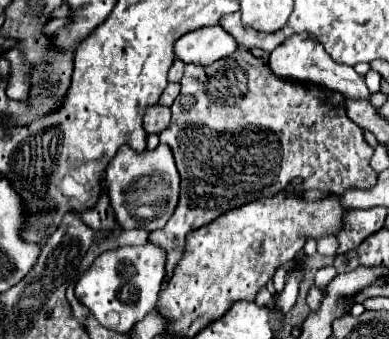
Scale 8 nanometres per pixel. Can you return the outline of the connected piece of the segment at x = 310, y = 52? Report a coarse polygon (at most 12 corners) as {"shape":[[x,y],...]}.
{"shape":[[293,34],[269,56],[281,78],[371,100],[365,78],[323,46]]}

